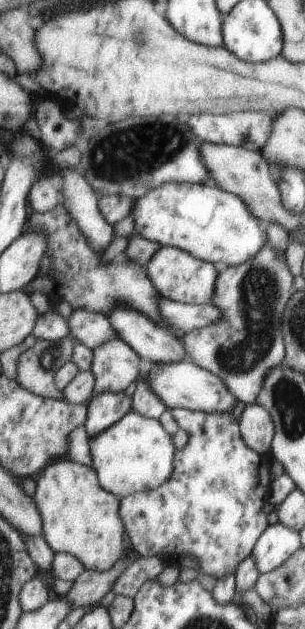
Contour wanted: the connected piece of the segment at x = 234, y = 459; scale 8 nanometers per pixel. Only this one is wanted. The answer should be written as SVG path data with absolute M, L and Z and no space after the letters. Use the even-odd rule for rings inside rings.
M172 408L171 412L178 427L188 434L188 443L184 449L178 450L178 469L173 469L174 477L169 477L166 485L122 498L120 514L129 530L127 535L131 539L131 547L143 557L169 557L172 551L174 555L184 553L194 556L199 561L199 571L217 579L234 574L238 564L251 555L257 539L269 526L267 514L262 512L270 487L268 465L262 461L257 450L245 444L232 413L207 414L184 408Z

